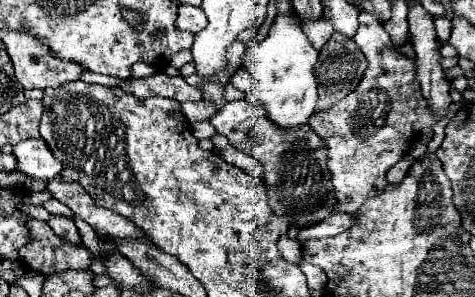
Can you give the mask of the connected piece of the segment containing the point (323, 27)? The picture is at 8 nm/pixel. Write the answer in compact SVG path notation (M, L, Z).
M324 18L314 20L314 22L302 22L302 28L316 50L320 50L328 42L328 38L334 34L334 30L330 28L330 24Z

